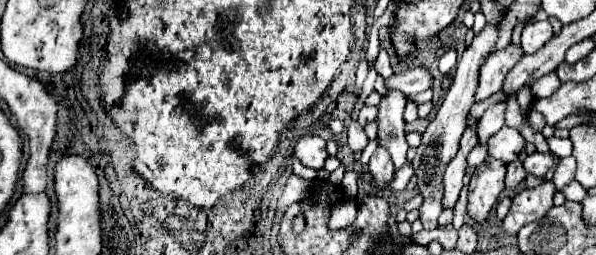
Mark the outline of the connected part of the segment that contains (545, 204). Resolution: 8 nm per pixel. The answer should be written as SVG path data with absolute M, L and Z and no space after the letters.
M543 181L533 189L523 189L513 197L513 205L507 217L503 219L503 227L511 235L517 235L517 231L523 225L541 219L553 207L553 195L555 195L553 181Z

